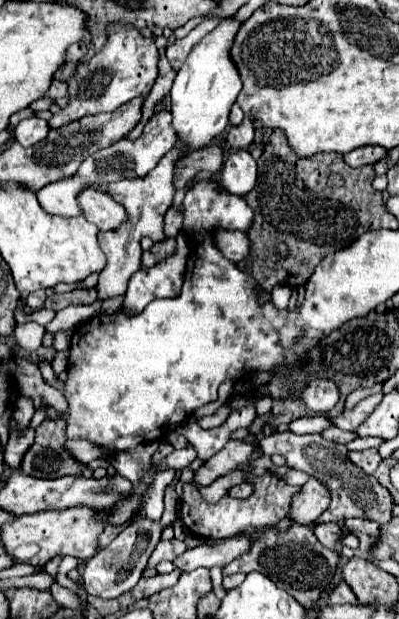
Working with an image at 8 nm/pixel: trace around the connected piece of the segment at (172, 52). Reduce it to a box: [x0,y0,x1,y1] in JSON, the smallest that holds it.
[166,17,222,71]

